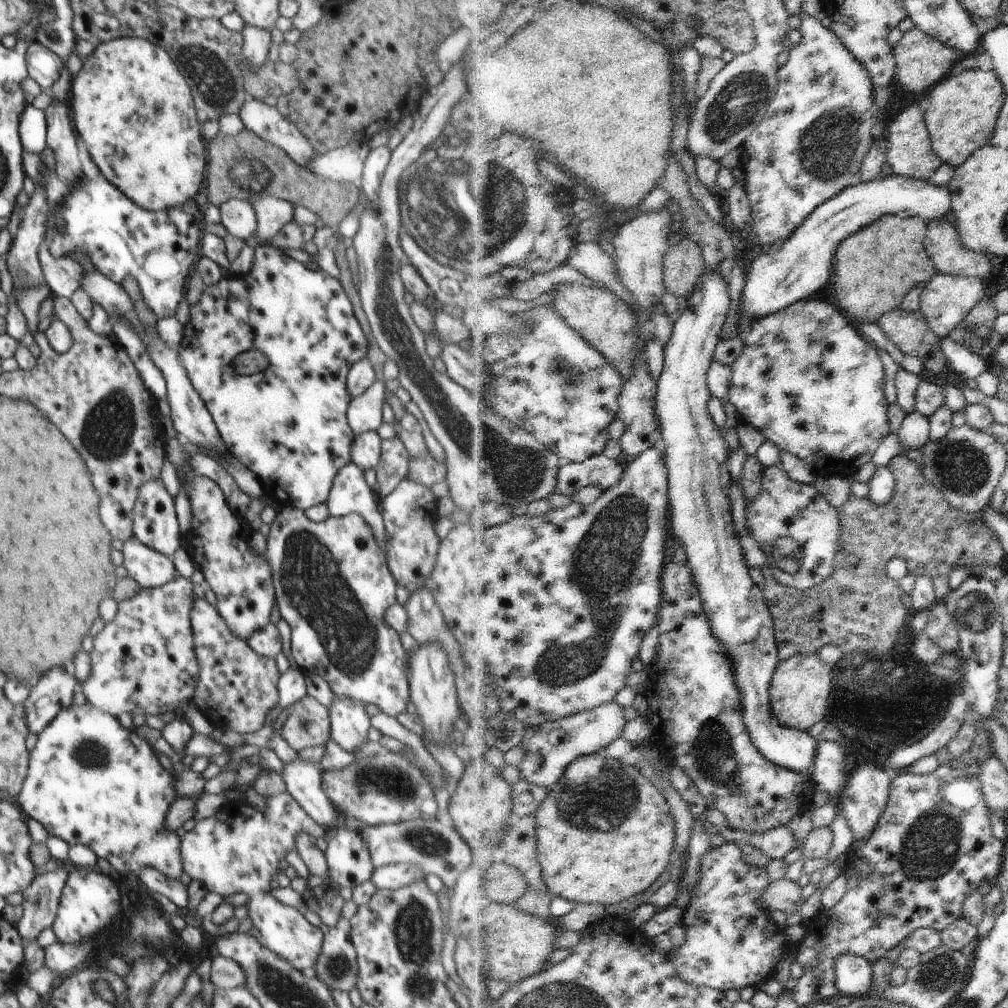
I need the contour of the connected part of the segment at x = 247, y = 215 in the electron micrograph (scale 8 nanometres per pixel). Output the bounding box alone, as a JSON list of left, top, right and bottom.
[219,198,258,241]

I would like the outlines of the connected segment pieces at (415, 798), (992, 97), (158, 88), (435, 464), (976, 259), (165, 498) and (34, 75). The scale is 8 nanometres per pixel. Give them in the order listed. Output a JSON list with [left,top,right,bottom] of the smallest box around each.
[[320,749,441,826],[923,67,1004,168],[72,37,207,210],[407,448,446,488],[924,218,992,279],[132,480,182,559],[25,41,63,90]]

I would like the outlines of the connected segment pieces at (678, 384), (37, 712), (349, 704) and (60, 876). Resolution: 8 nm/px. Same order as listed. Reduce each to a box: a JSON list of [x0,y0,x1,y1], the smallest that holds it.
[[657,271,820,774],[23,668,77,734],[330,695,371,756],[15,867,69,947]]

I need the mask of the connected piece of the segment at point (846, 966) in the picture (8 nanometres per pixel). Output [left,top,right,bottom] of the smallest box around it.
[837,954,875,998]

